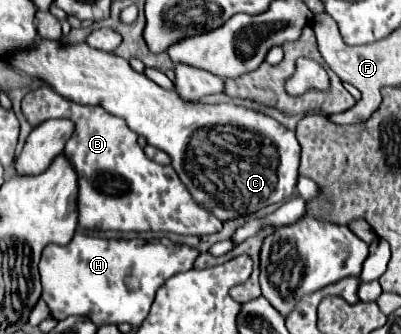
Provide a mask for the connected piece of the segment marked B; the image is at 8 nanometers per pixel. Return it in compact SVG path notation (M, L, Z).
M42 85L32 89L22 99L22 113L32 127L48 121L48 119L70 119L74 123L74 135L66 141L64 157L74 165L78 175L78 225L84 229L100 229L100 231L162 231L174 235L210 235L222 229L222 221L214 219L210 211L202 209L194 203L172 165L158 165L150 161L142 147L138 145L138 135L128 129L128 125L100 107L82 107L60 97L50 87Z

